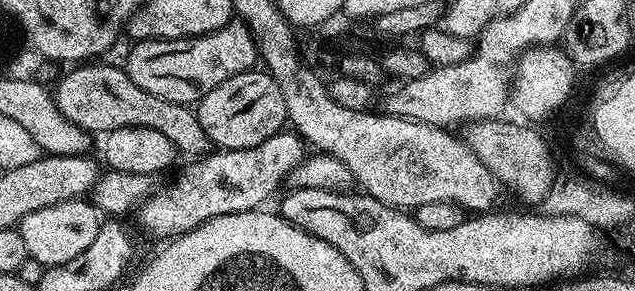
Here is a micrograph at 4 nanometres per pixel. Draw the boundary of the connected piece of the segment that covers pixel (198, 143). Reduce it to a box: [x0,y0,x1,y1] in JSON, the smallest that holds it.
[53,61,213,157]

